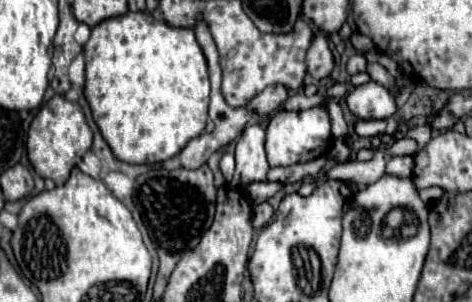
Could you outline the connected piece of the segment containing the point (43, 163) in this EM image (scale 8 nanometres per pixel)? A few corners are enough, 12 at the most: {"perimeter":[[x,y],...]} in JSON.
{"perimeter":[[54,95],[30,125],[34,171],[56,185],[92,147],[80,105]]}

